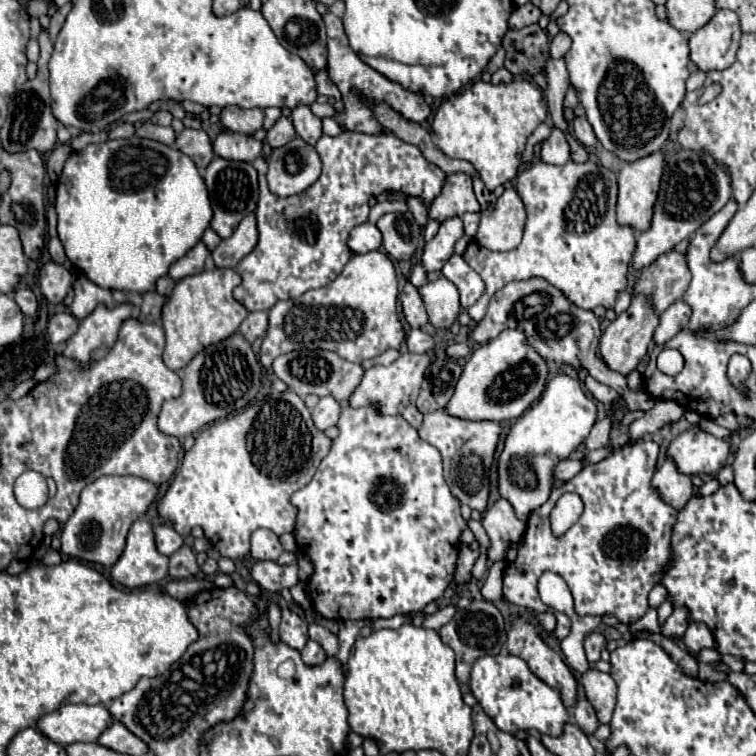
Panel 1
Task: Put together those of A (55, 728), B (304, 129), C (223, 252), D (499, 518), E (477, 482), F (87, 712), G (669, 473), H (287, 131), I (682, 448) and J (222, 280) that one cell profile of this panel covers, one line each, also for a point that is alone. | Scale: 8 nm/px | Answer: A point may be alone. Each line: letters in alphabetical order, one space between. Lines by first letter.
A F
B
C
D
E
G
H
I
J

